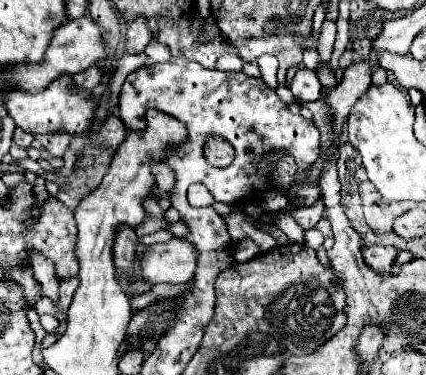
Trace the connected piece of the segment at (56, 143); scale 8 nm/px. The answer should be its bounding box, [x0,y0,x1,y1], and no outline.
[34,133,72,155]

